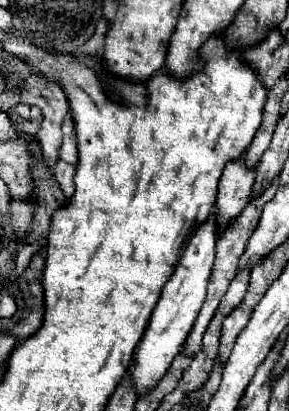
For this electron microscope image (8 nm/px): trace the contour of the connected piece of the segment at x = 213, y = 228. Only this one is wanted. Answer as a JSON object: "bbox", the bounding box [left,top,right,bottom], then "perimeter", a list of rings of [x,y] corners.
{"bbox":[132,214,220,394],"perimeter":[[[210,214],[210,218],[204,224],[200,224],[194,230],[194,234],[190,236],[190,242],[186,244],[186,250],[184,250],[174,274],[164,284],[162,296],[150,316],[148,328],[142,336],[142,342],[138,344],[136,356],[134,356],[132,376],[134,376],[134,386],[138,388],[138,394],[146,394],[150,388],[154,388],[154,384],[158,384],[158,380],[168,370],[170,362],[174,360],[174,356],[178,354],[178,350],[182,348],[182,344],[188,338],[188,332],[204,304],[204,298],[206,298],[206,286],[208,286],[210,272],[214,266],[218,234],[220,234],[220,228],[216,222],[216,214]]]}

